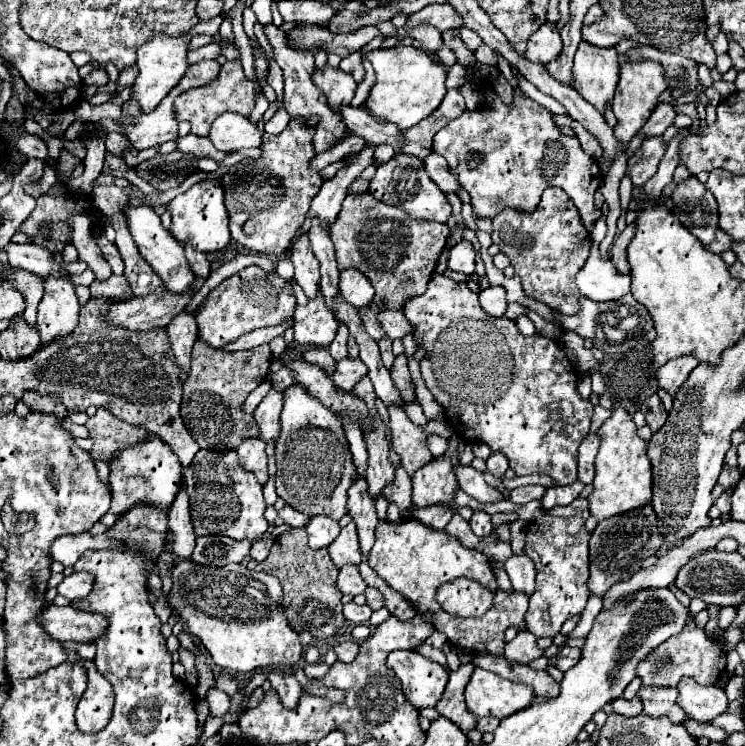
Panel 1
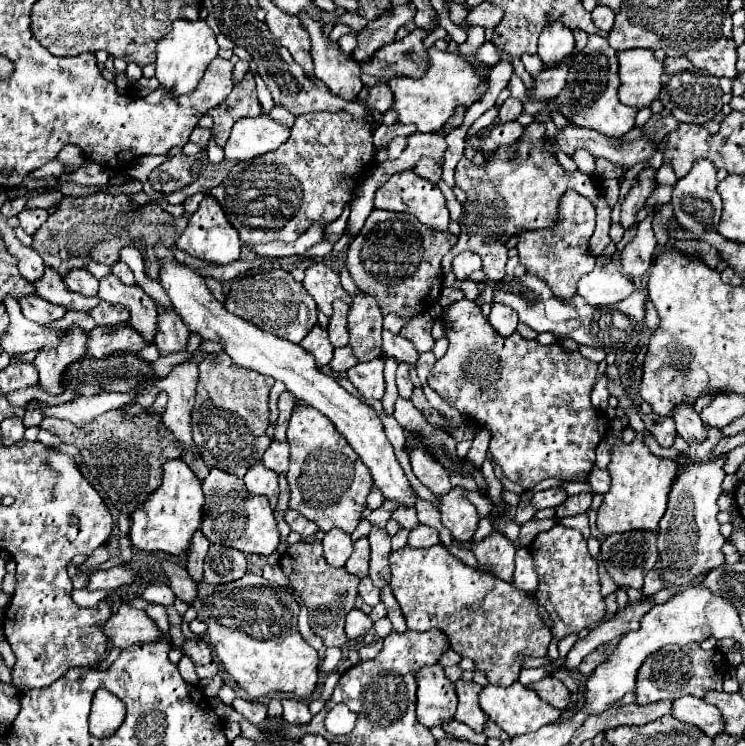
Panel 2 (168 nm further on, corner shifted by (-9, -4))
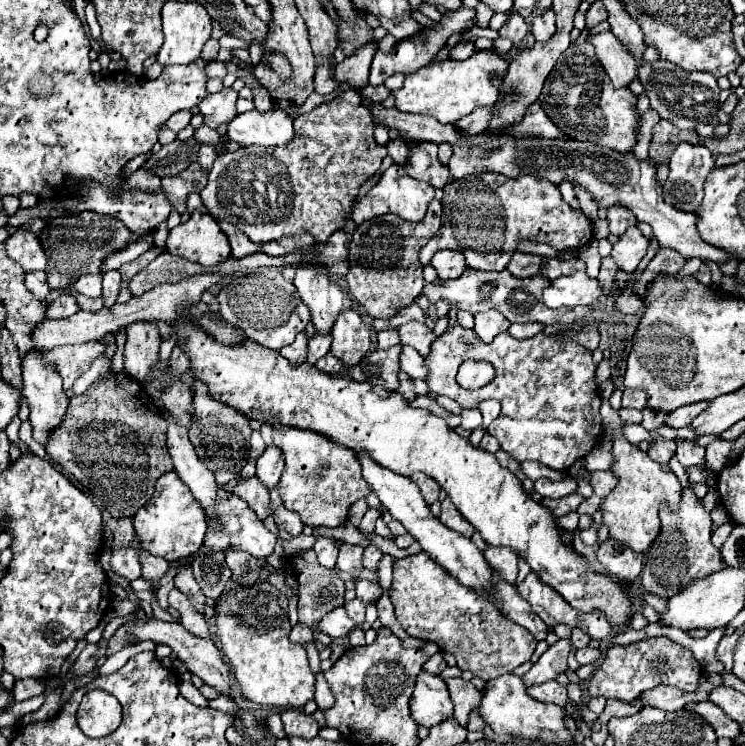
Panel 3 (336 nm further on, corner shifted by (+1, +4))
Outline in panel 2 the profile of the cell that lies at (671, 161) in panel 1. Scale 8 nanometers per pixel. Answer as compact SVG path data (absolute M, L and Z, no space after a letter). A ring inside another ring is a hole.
M647 217L645 221L637 223L635 237L627 243L627 247L621 253L623 273L627 277L641 279L653 263L655 247L657 247L657 241L655 241L655 235L651 229L651 217Z

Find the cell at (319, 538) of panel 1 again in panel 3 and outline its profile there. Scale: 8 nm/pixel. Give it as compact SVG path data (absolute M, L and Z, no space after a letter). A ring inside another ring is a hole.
M315 537L315 545L313 545L315 553L317 553L317 559L323 567L329 567L333 569L335 567L335 561L337 561L337 553L339 553L339 547L333 543L331 537Z

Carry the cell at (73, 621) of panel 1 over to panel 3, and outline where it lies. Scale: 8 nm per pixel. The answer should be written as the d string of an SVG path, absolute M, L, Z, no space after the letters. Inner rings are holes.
M131 619L127 621L125 625L121 625L115 635L109 639L106 648L106 657L117 653L119 649L123 649L125 645L129 645L129 639L133 641L153 641L155 645L167 645L173 649L173 653L177 655L177 659L181 659L187 667L187 671L191 671L193 675L197 675L199 679L203 679L207 685L215 687L217 691L221 691L223 695L231 695L231 689L229 689L229 667L225 665L225 661L221 659L219 655L219 649L215 647L215 643L211 639L203 639L203 637L197 637L193 633L189 633L181 623L165 623L165 621L159 621L159 619Z

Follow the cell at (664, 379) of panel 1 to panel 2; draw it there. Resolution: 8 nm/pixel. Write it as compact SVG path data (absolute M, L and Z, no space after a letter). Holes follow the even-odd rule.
M679 405L673 413L673 421L677 425L677 435L685 439L685 443L703 441L703 437L707 437L707 431L691 405Z

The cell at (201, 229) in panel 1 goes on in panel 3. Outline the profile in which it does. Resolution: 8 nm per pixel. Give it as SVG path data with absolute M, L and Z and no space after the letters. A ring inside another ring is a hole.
M193 211L189 221L169 231L167 251L201 265L217 265L229 257L231 247L213 215Z

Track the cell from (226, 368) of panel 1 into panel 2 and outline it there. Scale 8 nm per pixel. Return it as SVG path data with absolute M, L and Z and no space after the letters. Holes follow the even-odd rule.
M225 353L205 355L199 363L197 399L193 409L193 437L203 461L209 467L223 469L235 477L243 477L251 465L261 463L271 439L265 429L269 427L267 397L275 379L243 369Z

